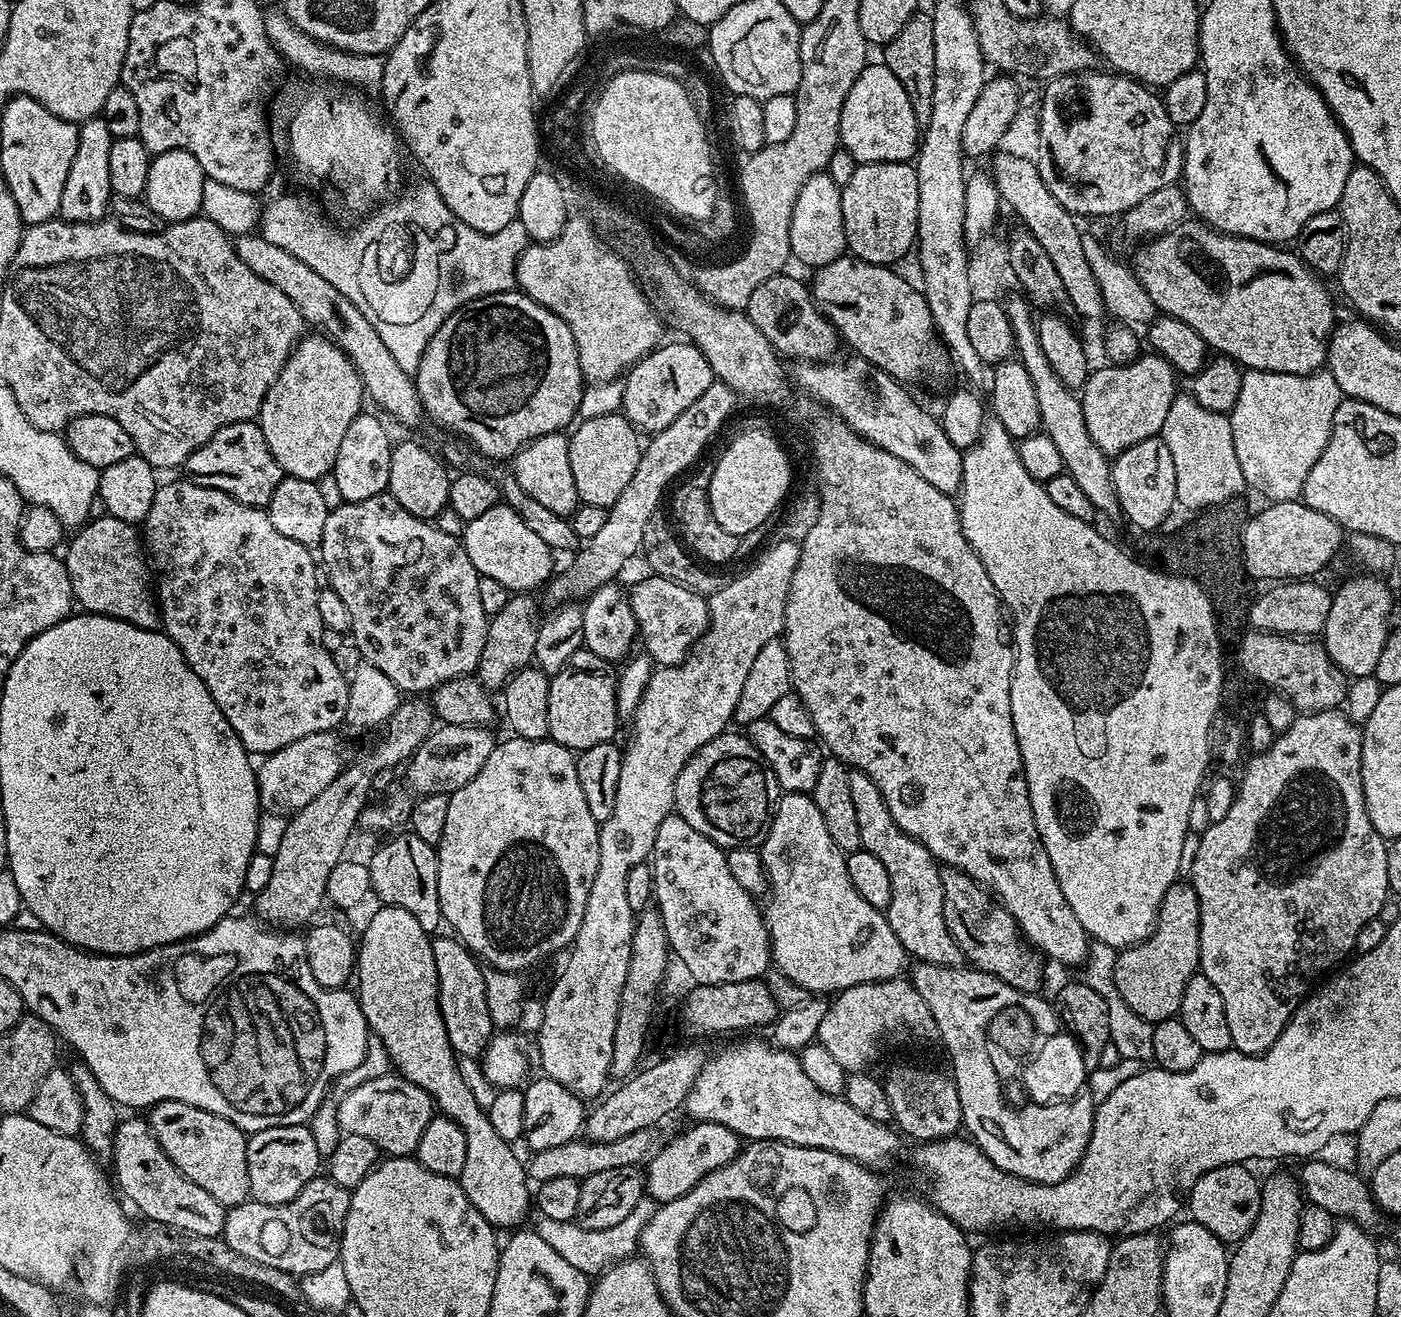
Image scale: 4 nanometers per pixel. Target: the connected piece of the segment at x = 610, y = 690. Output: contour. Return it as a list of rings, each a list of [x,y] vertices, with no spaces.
[[[579,650],[559,673],[549,679],[550,730],[549,737],[562,746],[579,754],[590,746],[615,741],[616,723],[616,676],[613,665],[598,658],[598,654]]]

